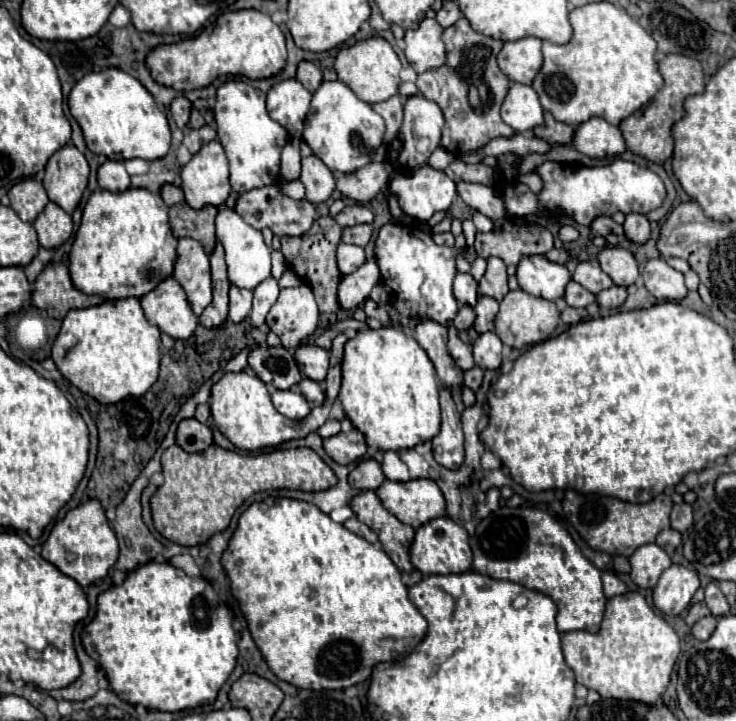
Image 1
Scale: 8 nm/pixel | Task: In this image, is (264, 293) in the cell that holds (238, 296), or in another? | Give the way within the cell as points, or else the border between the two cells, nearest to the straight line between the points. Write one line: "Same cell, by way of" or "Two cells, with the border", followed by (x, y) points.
Two cells, with the border (248, 319), (250, 311), (252, 310), (252, 291)

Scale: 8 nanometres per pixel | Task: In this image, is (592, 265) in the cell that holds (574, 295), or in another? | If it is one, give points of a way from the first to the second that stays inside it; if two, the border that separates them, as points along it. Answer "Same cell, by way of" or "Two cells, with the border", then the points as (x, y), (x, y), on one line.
Two cells, with the border (572, 279), (575, 282), (581, 284), (581, 286), (583, 286), (585, 290), (588, 290), (589, 292), (591, 292), (591, 294), (595, 295)

